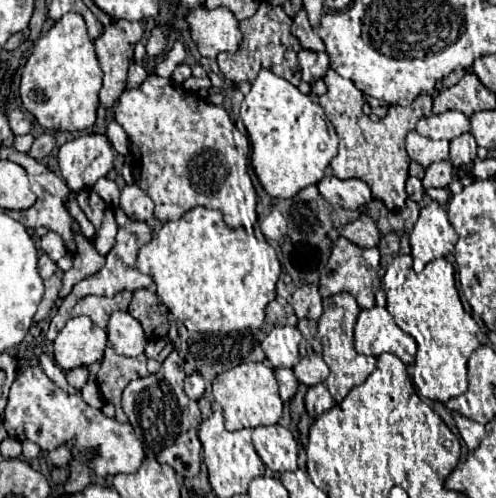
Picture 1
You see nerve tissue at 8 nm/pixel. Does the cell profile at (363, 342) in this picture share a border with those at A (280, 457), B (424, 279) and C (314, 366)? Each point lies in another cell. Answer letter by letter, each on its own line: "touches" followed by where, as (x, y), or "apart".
A: apart
B: touches (404, 332)
C: apart

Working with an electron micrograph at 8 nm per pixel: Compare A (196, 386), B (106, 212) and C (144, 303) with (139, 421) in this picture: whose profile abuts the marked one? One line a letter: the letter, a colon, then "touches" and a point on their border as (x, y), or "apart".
A: touches (186, 393)
B: apart
C: apart

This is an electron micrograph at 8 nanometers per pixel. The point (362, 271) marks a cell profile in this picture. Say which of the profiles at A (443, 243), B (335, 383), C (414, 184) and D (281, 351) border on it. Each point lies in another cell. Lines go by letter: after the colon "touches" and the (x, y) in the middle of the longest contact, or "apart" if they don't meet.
A: apart
B: touches (346, 292)
C: apart
D: apart

